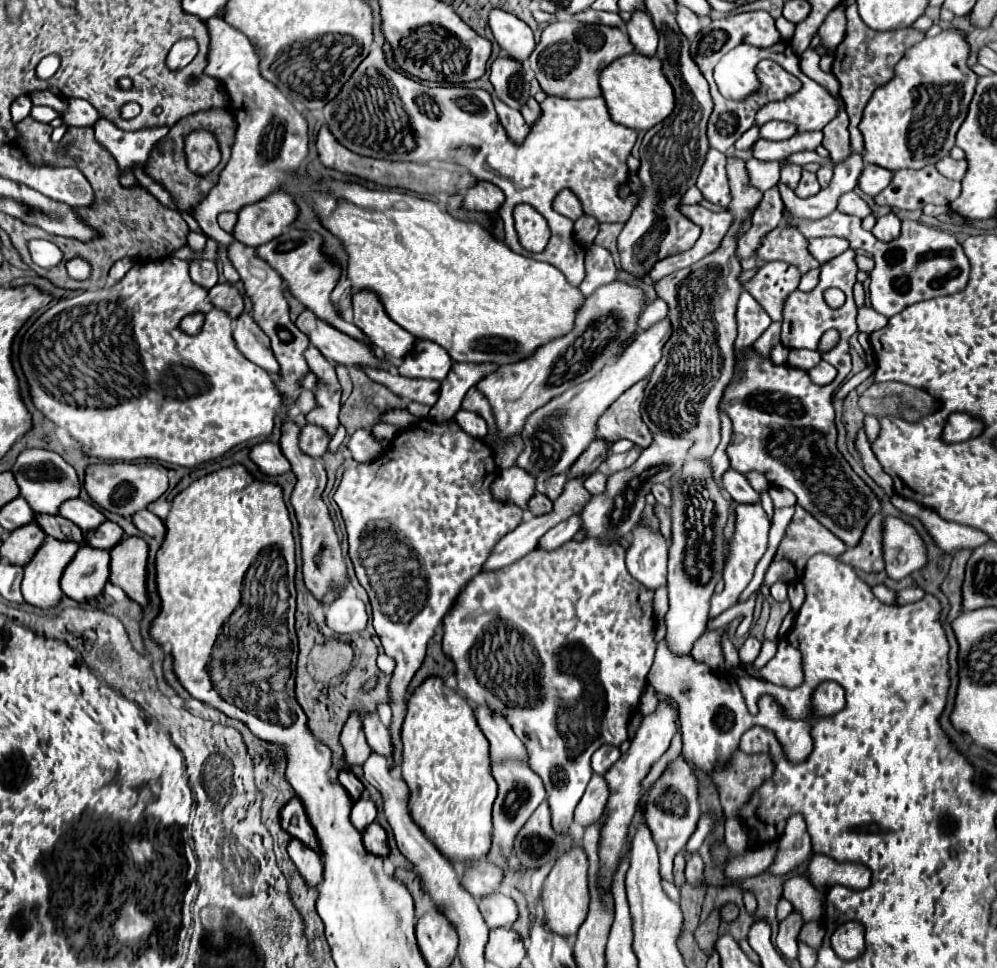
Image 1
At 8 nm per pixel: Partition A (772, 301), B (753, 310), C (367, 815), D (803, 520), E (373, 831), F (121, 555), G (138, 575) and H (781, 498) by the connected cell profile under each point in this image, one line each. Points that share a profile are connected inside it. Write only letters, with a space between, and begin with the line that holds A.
A
B
C
D
E
F G
H

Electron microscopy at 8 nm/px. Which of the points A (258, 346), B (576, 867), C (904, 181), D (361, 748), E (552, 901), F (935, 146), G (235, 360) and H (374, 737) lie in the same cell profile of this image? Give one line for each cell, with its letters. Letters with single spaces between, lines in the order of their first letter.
A
B E
C
D
F
G
H

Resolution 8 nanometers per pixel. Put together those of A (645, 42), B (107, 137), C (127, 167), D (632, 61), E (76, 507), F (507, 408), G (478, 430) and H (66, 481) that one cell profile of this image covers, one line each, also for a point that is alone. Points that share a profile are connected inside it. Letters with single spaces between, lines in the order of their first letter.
A
B C
D
E
F
G
H

